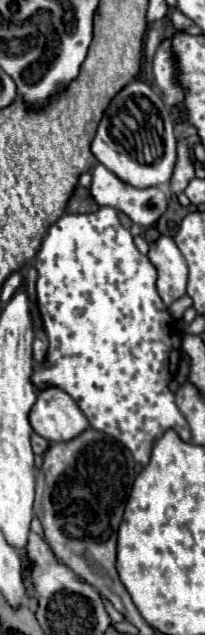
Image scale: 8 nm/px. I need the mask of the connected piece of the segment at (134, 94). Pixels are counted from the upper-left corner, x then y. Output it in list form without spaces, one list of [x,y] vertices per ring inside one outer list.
[[[134,80],[110,102],[92,142],[92,154],[126,184],[150,188],[168,184],[176,164],[174,122],[160,94],[146,82]]]

